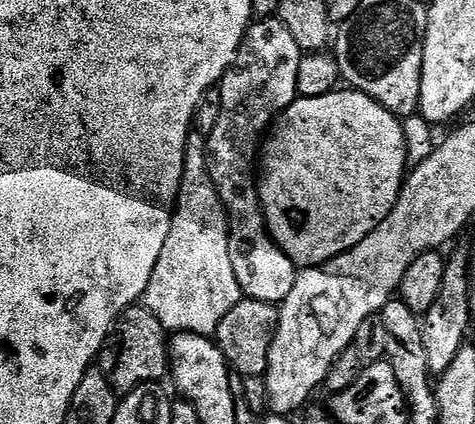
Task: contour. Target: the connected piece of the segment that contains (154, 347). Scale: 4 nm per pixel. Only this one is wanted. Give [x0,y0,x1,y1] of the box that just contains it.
[98,306,170,394]

